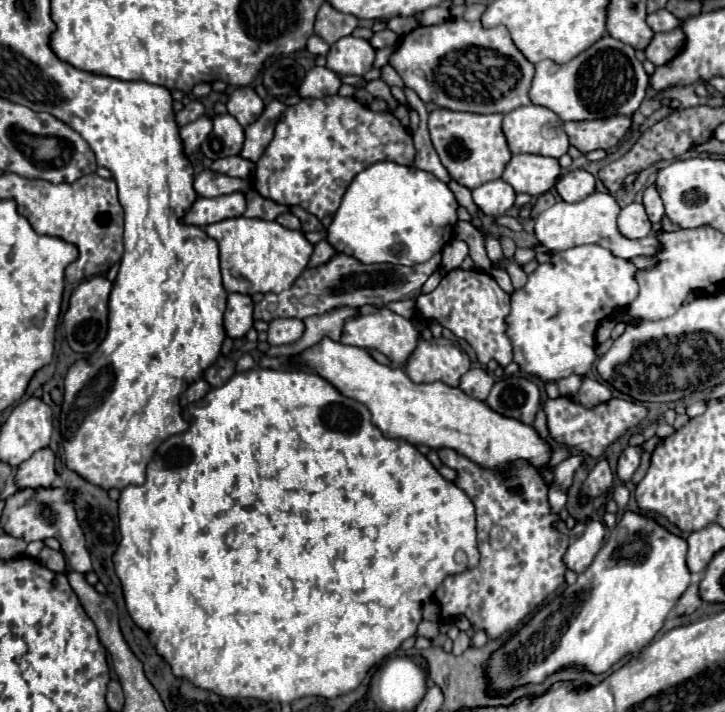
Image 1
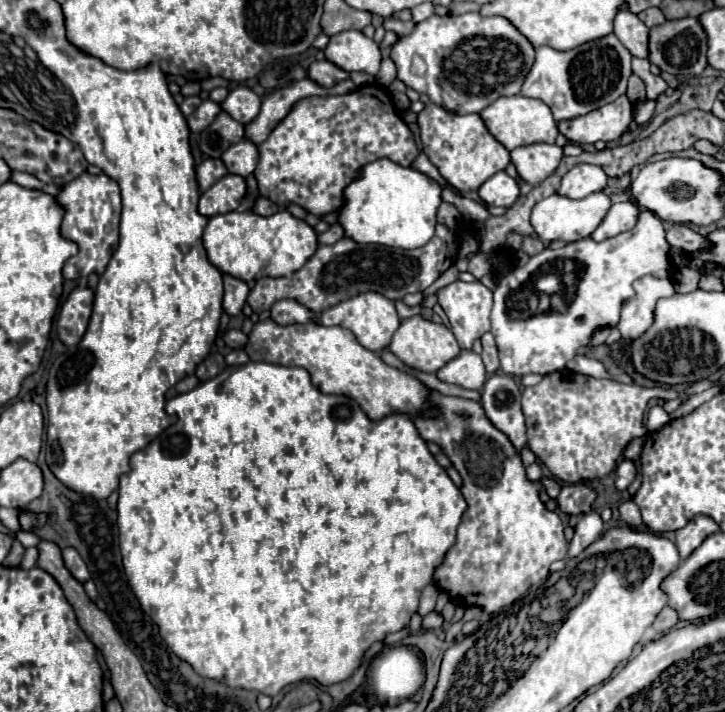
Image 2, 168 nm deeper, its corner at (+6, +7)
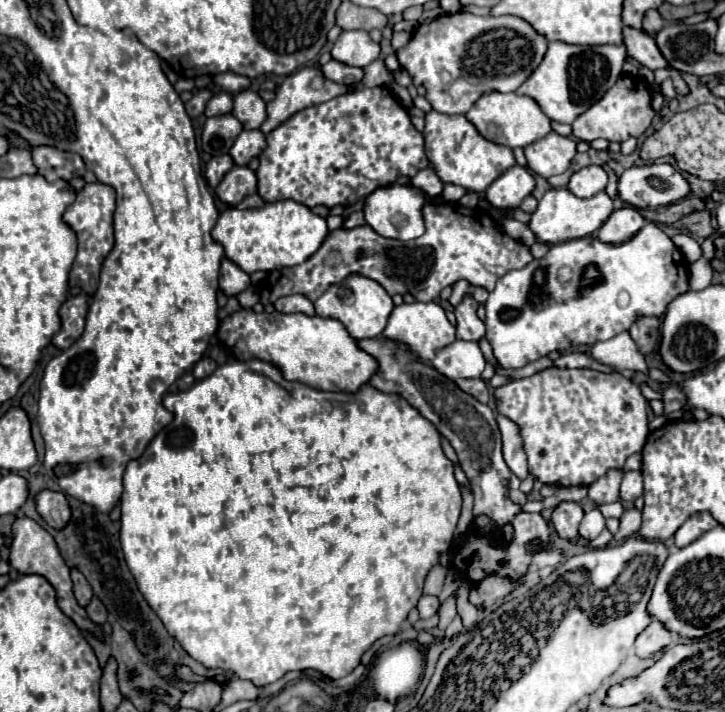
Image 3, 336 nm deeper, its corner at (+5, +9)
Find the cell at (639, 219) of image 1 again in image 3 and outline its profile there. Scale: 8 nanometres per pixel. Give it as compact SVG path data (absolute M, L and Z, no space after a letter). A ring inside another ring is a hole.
M623 207L609 215L609 219L603 223L603 227L597 231L597 239L603 243L619 245L637 235L637 231L645 225L643 215L637 209Z

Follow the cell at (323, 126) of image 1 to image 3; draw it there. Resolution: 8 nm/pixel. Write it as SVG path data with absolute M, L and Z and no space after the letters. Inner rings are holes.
M373 87L355 93L345 93L331 101L307 107L267 135L267 149L259 155L259 195L265 201L293 199L307 207L337 207L353 205L377 187L391 185L401 177L415 177L417 171L429 165L423 147L423 135L413 127L409 111L393 97L389 87Z

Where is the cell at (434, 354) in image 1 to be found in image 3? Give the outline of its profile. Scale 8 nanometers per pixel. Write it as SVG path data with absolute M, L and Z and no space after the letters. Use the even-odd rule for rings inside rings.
M415 301L415 303L401 303L399 307L395 307L391 311L383 335L387 339L407 343L423 361L431 361L435 357L437 349L443 349L443 347L447 347L449 343L455 341L455 327L449 323L443 307L439 303L435 303L435 301L431 301L431 303Z

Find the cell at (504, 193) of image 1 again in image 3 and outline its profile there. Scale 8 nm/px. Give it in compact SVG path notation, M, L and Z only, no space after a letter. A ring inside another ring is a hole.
M515 165L489 185L485 197L491 205L507 209L517 207L527 195L531 195L533 189L535 189L535 177L531 175L531 171Z

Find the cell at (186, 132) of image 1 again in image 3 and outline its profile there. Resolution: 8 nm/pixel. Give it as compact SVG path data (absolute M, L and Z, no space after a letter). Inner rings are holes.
M221 91L221 93L213 95L211 101L207 103L205 115L207 115L207 117L225 115L225 113L231 113L231 109L233 109L233 95L227 93L227 91Z

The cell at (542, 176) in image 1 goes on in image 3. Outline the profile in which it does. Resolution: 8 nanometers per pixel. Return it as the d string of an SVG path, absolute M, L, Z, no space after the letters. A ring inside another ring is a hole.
M555 131L547 133L545 137L525 147L529 169L545 179L551 175L565 173L575 153L577 153L577 143Z

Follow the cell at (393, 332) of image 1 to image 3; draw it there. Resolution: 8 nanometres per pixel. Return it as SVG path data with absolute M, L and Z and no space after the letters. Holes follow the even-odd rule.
M349 275L341 283L331 285L315 301L315 311L321 317L333 317L341 321L353 339L371 339L383 333L383 327L387 325L387 319L393 311L393 301L387 295L387 291L373 279L367 279L363 275Z

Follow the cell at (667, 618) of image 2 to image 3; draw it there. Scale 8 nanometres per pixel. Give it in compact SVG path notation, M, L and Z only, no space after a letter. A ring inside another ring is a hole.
M651 621L645 631L635 639L635 655L647 659L669 645L673 645L673 635L659 621Z

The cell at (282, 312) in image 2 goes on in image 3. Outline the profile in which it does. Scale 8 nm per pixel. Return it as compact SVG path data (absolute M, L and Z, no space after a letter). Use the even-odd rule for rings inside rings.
M287 295L275 301L275 309L279 313L305 313L305 315L315 315L313 303L305 295Z

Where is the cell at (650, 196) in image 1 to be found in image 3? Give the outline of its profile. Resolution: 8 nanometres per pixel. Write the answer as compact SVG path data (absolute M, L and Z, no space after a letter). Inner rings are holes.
M653 223L645 227L623 245L601 243L599 239L575 239L549 249L541 259L533 259L523 269L507 271L489 293L485 301L485 327L487 341L493 347L493 353L501 367L523 367L539 357L545 357L553 351L571 351L579 345L591 345L597 341L611 339L617 333L629 331L629 327L639 317L657 317L661 319L667 303L689 289L687 283L687 261L679 257L679 249L673 241ZM537 271L543 271L543 281L535 277ZM681 275L681 279L679 279Z

